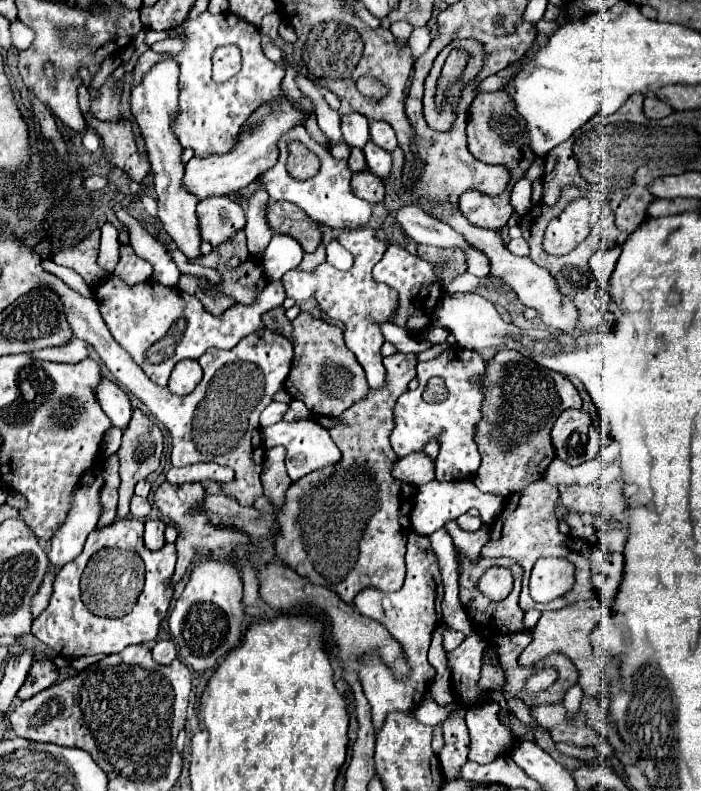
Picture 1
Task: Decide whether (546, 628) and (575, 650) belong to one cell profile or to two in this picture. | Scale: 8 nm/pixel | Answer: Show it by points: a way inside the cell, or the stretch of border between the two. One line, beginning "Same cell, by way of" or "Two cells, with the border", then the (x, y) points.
Same cell, by way of (562, 640)

